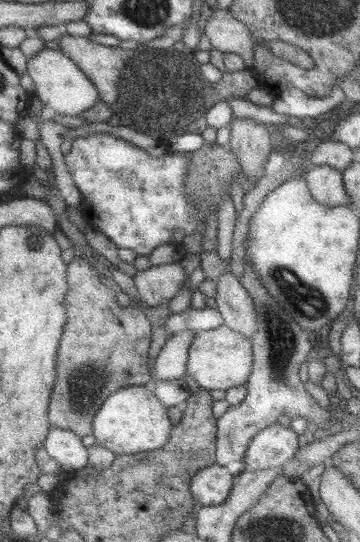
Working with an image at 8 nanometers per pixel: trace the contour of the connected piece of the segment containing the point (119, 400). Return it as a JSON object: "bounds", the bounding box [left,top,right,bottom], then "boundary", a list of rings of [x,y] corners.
{"bounds":[93,385,173,455],"boundary":[[[131,385],[116,390],[105,399],[93,418],[93,434],[99,445],[116,455],[135,454],[165,446],[173,425],[167,407],[159,402],[151,386]]]}

